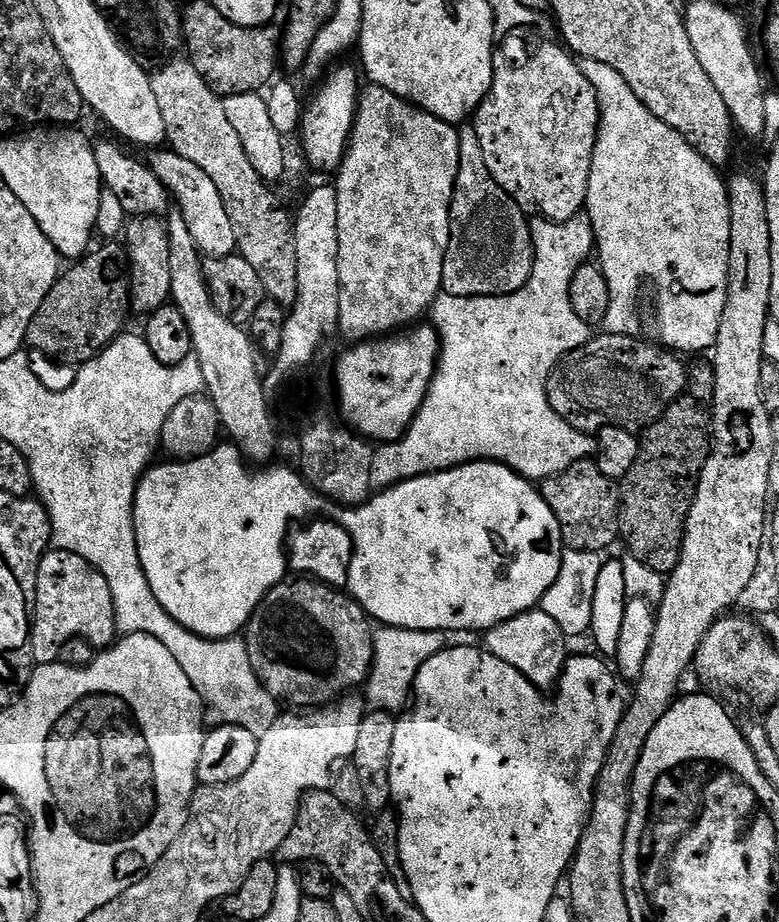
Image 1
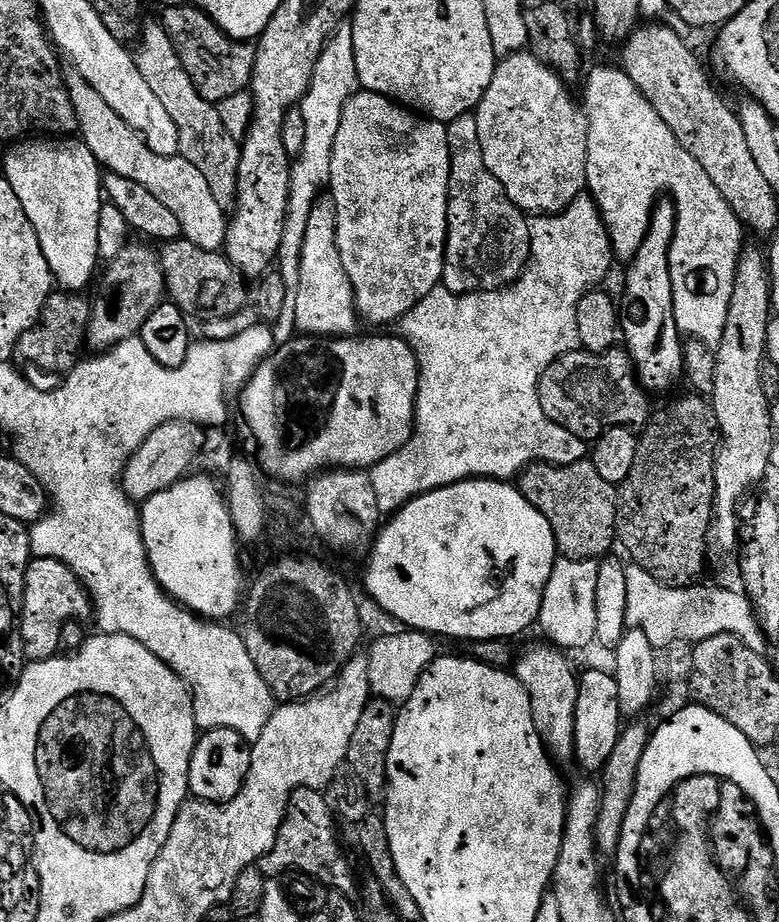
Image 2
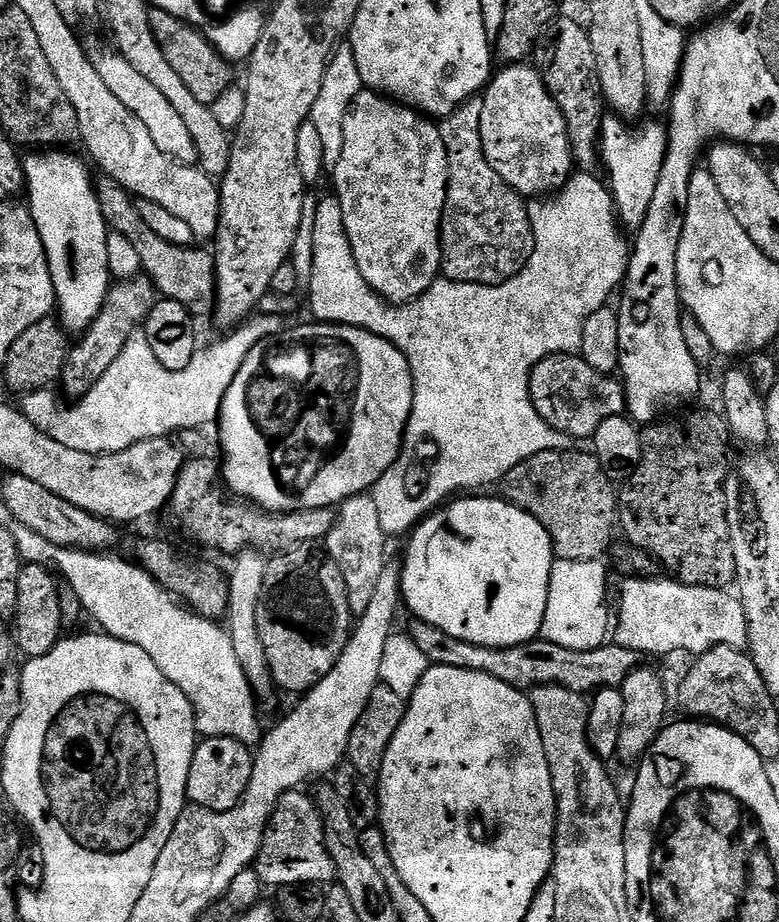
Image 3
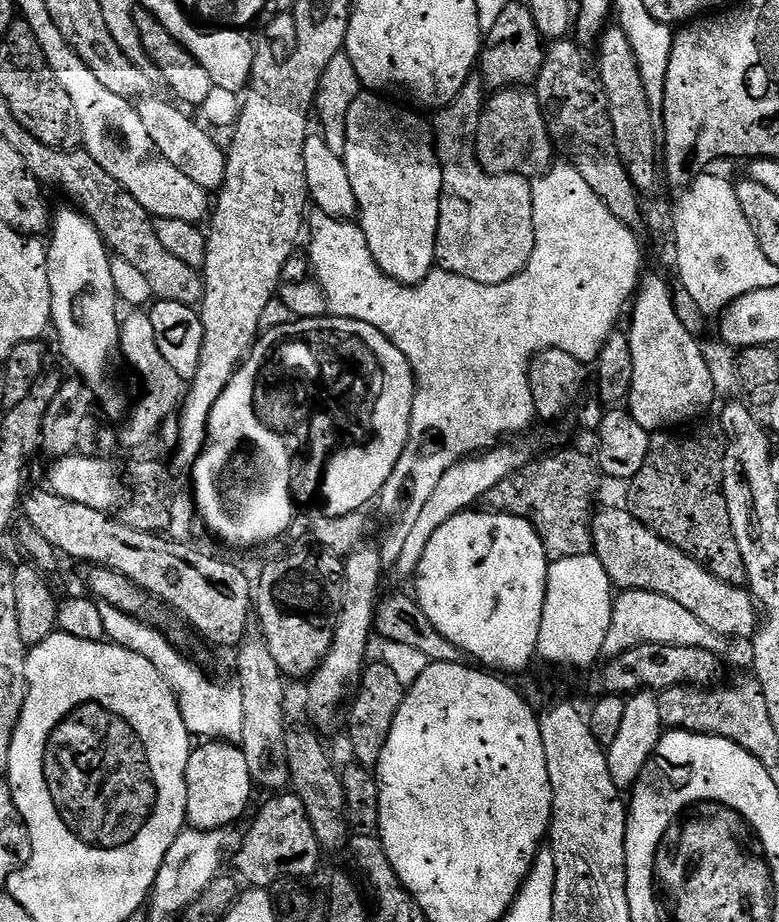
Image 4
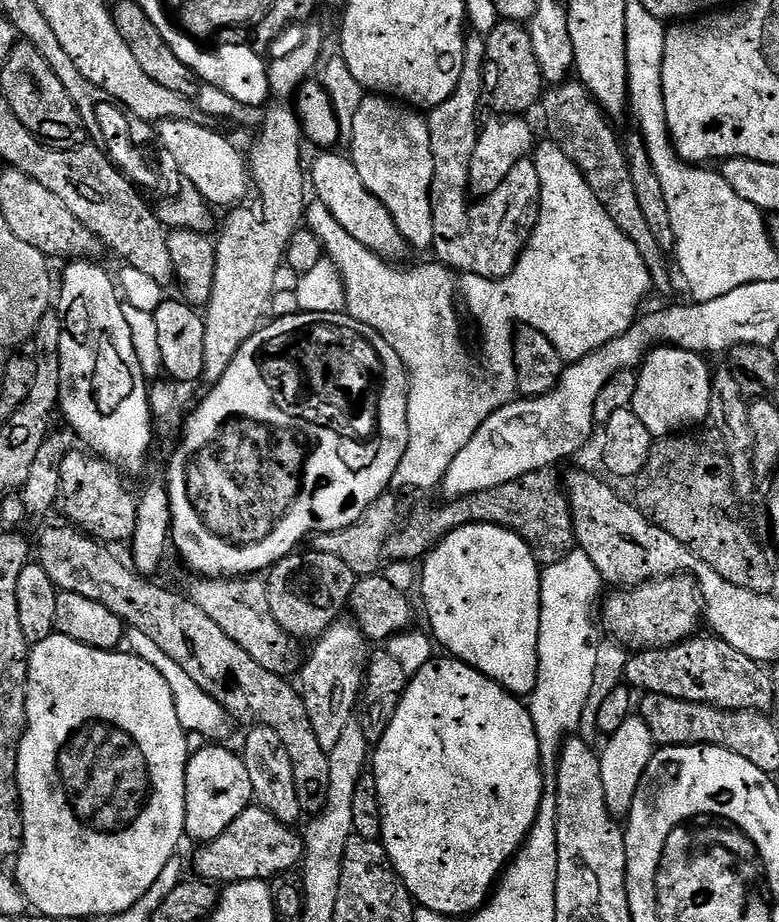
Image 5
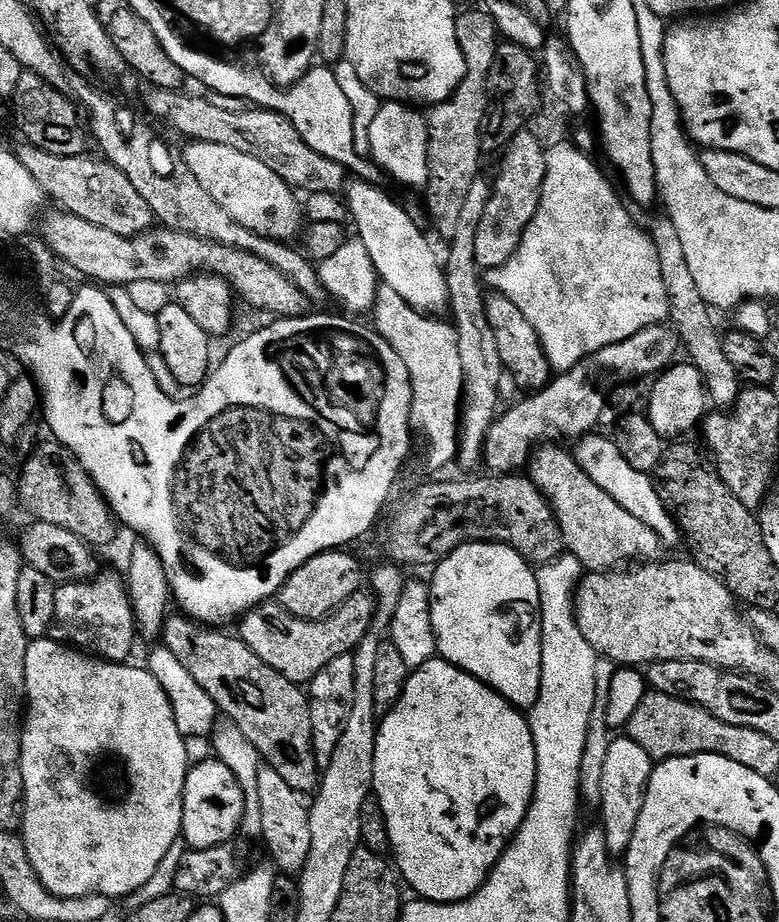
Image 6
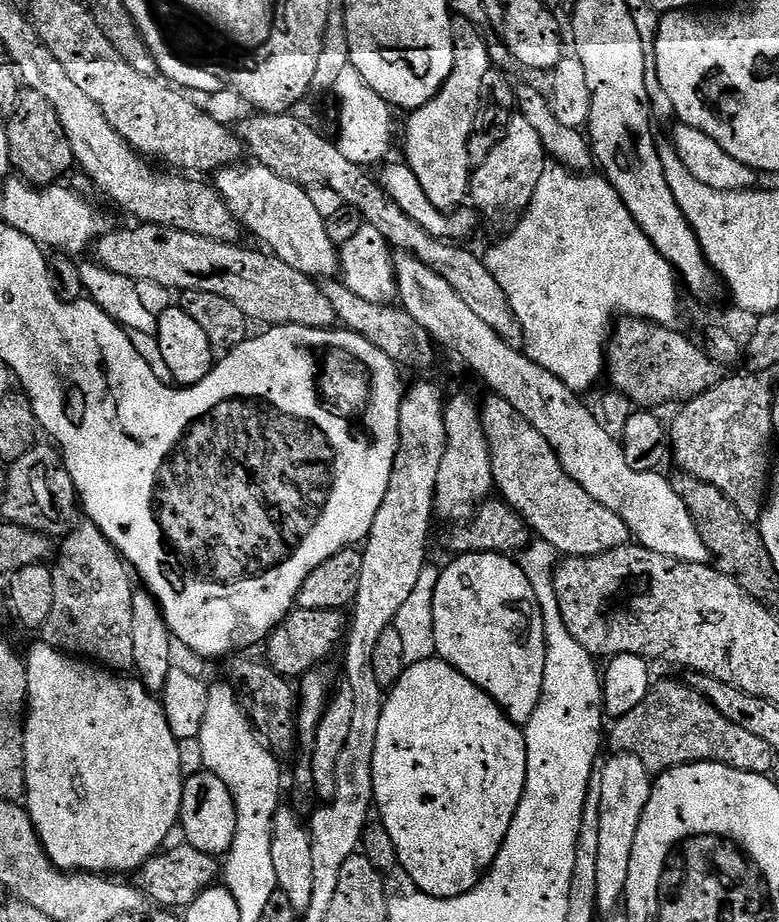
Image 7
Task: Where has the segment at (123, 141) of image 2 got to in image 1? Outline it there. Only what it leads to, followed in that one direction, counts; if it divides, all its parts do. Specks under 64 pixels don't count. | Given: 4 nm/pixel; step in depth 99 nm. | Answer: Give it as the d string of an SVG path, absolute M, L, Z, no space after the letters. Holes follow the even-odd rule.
M156 150L151 153L150 167L156 177L168 188L168 195L174 201L175 207L186 218L186 226L190 230L190 238L194 238L197 248L205 257L222 260L236 252L234 226L230 226L230 218L226 214L226 206L222 206L222 194L210 177L198 170L194 162L186 162L186 158L177 152Z

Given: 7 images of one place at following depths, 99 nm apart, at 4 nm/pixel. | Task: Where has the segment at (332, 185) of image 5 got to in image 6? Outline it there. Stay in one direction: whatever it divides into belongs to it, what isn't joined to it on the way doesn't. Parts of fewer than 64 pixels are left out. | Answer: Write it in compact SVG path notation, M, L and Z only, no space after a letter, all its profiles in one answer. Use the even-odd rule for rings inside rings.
M357 178L347 185L346 212L356 223L355 235L366 246L381 285L394 290L414 310L440 314L450 304L441 257L436 257L435 246L424 237L425 229L412 221L409 209L391 200L382 189Z

